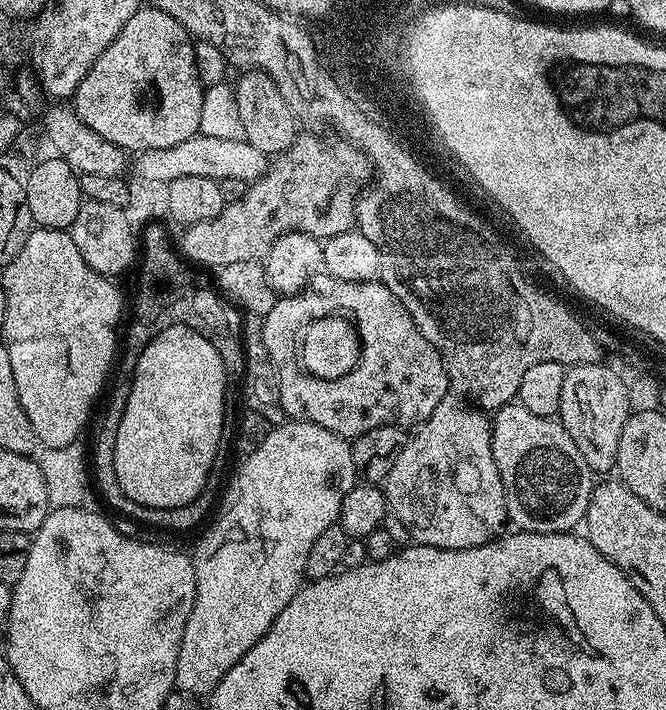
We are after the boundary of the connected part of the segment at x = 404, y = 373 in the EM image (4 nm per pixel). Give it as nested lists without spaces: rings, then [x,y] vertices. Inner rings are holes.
[[[321,274],[314,277],[298,294],[279,297],[274,310],[270,310],[270,314],[263,317],[262,342],[266,342],[266,354],[270,354],[270,362],[274,362],[276,367],[276,377],[280,383],[280,405],[284,408],[285,417],[292,420],[305,420],[307,424],[322,426],[345,438],[355,438],[387,424],[395,424],[408,430],[423,424],[426,418],[430,418],[430,414],[434,414],[434,406],[438,406],[438,402],[442,402],[449,395],[448,375],[442,366],[438,350],[434,350],[434,346],[430,346],[430,342],[426,342],[426,338],[420,335],[418,326],[414,318],[410,318],[404,303],[394,298],[394,294],[390,294],[385,284],[377,283],[376,280],[342,282],[333,276]],[[375,312],[380,317],[372,321],[371,316]],[[339,315],[351,318],[360,336],[362,355],[356,364],[356,371],[337,380],[309,376],[300,367],[298,359],[300,338],[318,318]],[[399,356],[400,364],[392,364]]]

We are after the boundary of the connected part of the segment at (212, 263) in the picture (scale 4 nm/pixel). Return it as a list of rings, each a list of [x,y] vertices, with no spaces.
[[[297,135],[292,145],[285,152],[279,153],[257,180],[249,183],[246,194],[242,194],[238,202],[225,204],[214,219],[189,224],[181,231],[184,233],[180,240],[178,236],[178,248],[185,261],[196,266],[205,264],[209,270],[215,270],[230,262],[263,261],[272,243],[287,232],[305,232],[317,238],[327,238],[349,231],[356,215],[358,189],[369,179],[370,164],[361,149],[343,138],[337,141],[337,144],[331,144],[316,136]]]

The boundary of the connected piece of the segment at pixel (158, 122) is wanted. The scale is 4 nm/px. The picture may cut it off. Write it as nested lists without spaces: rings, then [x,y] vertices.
[[[142,6],[122,26],[118,38],[102,50],[98,62],[90,66],[78,86],[74,107],[78,118],[106,142],[114,142],[132,154],[161,150],[186,142],[199,133],[205,86],[196,73],[193,37],[170,14],[160,8]]]

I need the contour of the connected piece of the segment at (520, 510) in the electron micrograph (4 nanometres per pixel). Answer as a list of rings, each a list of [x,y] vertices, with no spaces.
[[[519,402],[495,409],[491,422],[494,462],[498,462],[498,474],[502,478],[508,520],[516,523],[521,532],[572,532],[575,524],[577,527],[583,521],[594,487],[594,474],[586,466],[586,458],[578,454],[574,438],[570,438],[559,419],[530,414]]]

